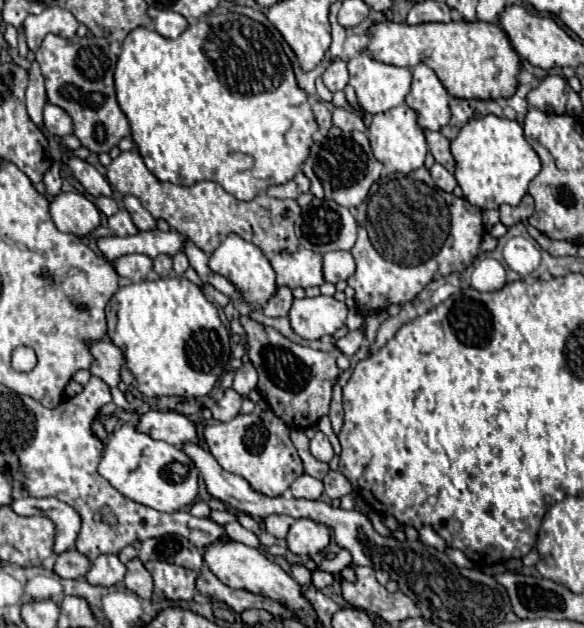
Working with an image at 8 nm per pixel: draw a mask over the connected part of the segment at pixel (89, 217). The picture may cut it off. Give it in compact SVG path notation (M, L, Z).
M59 193L49 209L57 229L73 233L79 239L91 235L101 225L99 209L79 193Z

